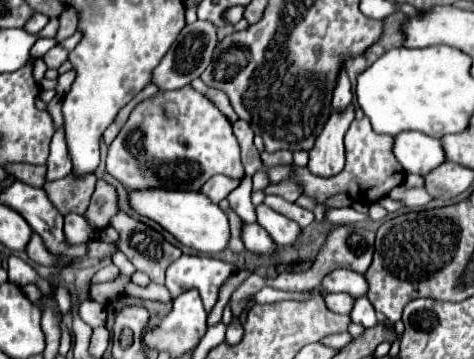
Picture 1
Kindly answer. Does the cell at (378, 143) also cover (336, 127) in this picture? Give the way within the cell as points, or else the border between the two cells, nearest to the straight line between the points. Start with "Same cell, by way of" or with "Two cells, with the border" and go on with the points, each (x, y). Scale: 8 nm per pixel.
Two cells, with the border (307, 167), (314, 176), (322, 178), (331, 178), (342, 172), (345, 168), (344, 138), (355, 119)

